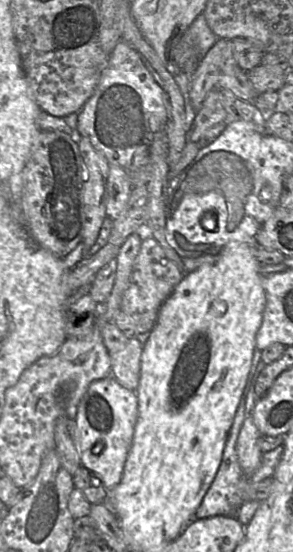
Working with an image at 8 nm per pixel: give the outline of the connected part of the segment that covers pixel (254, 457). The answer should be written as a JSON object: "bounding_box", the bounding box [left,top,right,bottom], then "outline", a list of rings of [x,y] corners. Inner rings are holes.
{"bounding_box":[236,415,263,476],"outline":[[[251,415],[244,420],[236,443],[236,451],[240,467],[246,476],[251,476],[261,465],[263,452],[257,441],[261,433]]]}

